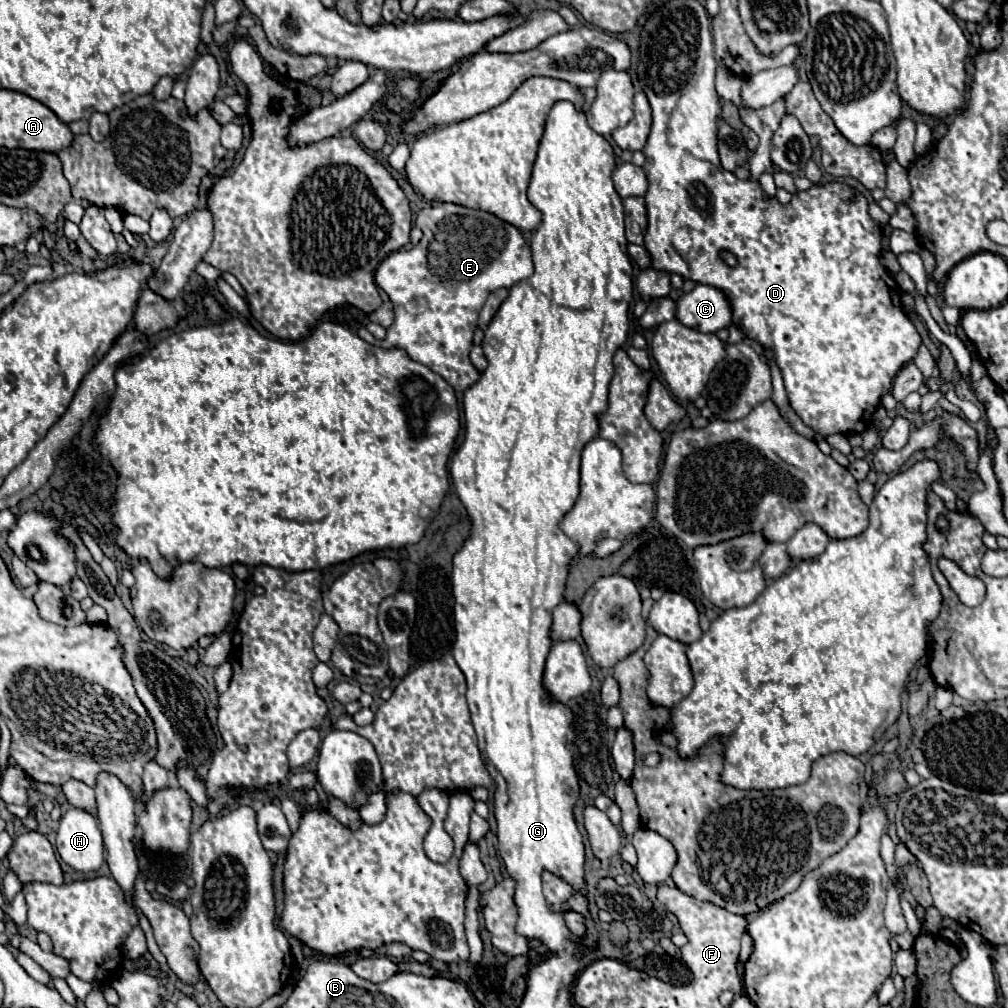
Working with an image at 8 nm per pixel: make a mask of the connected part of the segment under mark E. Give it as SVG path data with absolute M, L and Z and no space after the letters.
M441 203L423 207L415 215L415 225L423 231L423 239L411 249L393 251L375 271L375 283L389 295L393 301L395 321L387 329L385 339L375 339L369 331L357 331L361 339L377 347L401 347L409 353L413 361L427 365L433 373L441 375L455 391L463 393L469 389L481 373L469 361L469 351L473 347L473 331L477 327L479 311L487 299L487 295L495 289L511 289L515 283L533 275L531 249L521 237L519 229L497 219L485 211L473 211L463 205Z

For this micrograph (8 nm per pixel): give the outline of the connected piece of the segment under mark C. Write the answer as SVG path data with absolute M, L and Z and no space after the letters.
M697 285L675 301L675 317L685 327L693 327L701 333L715 333L729 327L731 307L719 289Z

